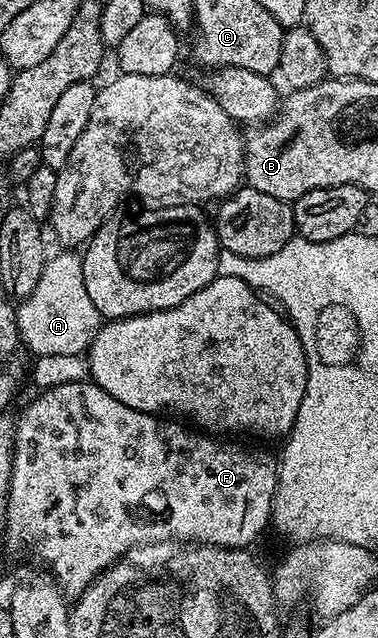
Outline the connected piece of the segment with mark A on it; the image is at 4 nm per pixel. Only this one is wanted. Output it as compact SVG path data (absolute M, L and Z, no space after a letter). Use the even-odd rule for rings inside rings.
M74 251L53 254L43 267L32 295L25 296L21 303L16 309L19 338L35 356L79 356L89 348L94 332L102 324L99 310L89 300L88 289L84 286L81 256Z

